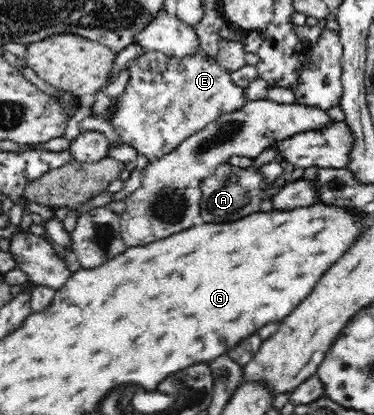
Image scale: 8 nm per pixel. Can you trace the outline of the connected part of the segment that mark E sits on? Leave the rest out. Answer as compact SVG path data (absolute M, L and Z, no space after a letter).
M152 49L128 61L124 69L128 70L130 77L120 98L115 99L102 91L87 101L91 103L91 114L107 120L118 132L122 142L130 145L140 156L146 156L149 164L172 153L182 141L200 133L205 125L216 121L221 115L238 111L250 101L246 95L246 87L235 84L230 78L230 72L222 69L217 64L217 59L206 52L200 51L193 56L177 58Z

